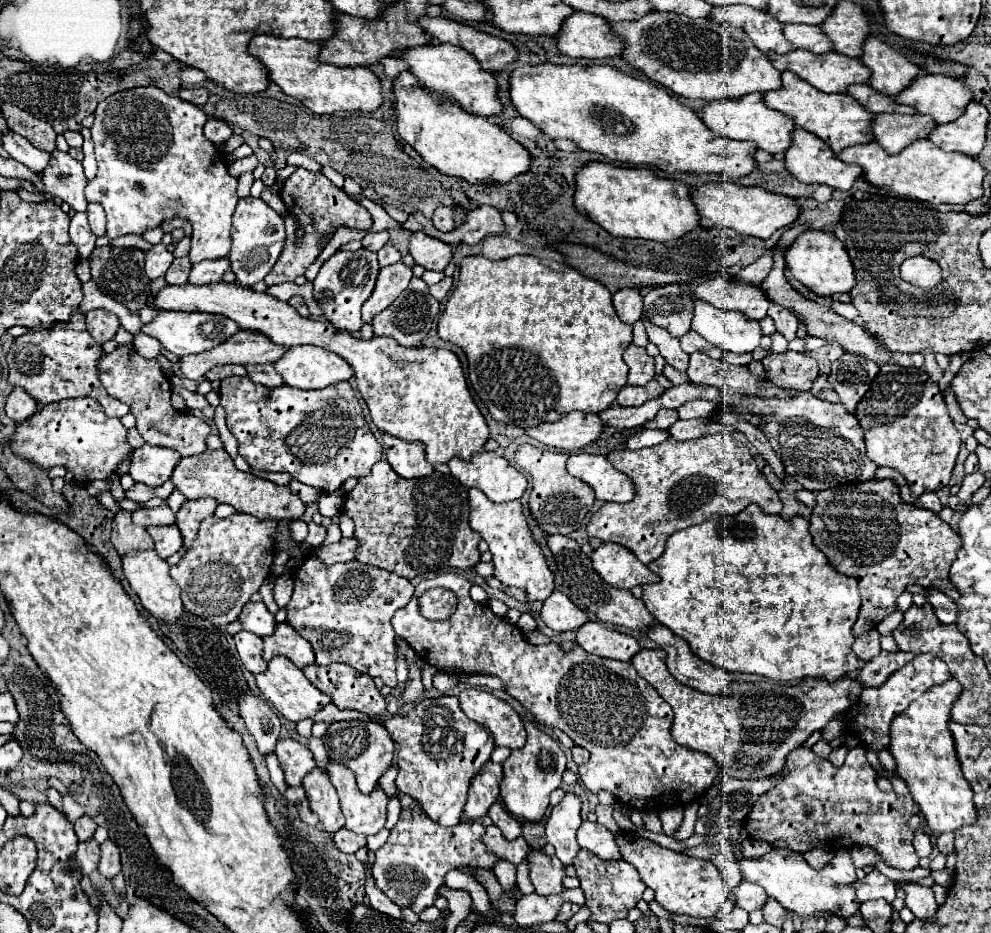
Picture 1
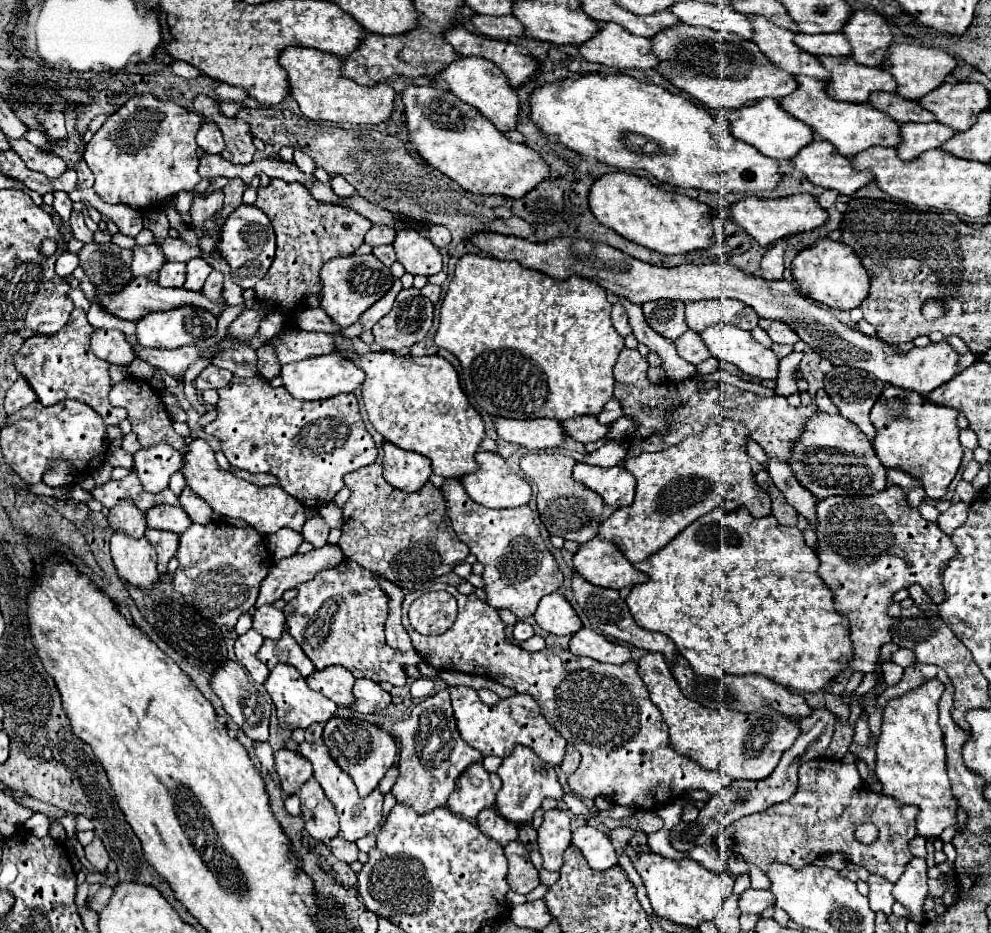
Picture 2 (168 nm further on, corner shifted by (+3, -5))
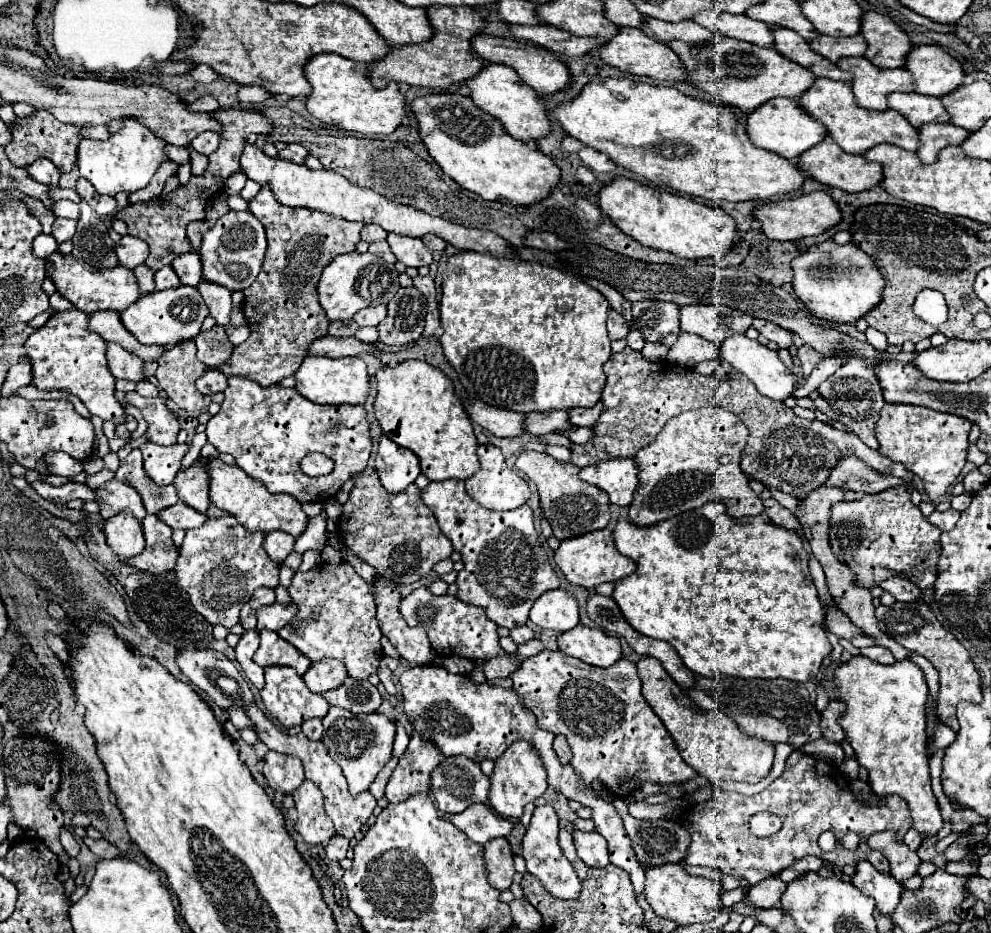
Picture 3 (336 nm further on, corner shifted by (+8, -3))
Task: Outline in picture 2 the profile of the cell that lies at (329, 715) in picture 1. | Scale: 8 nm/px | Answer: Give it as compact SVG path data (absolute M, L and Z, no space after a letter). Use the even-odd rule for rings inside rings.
M448 688L430 698L424 698L420 704L412 708L408 716L400 716L400 718L354 714L354 710L350 708L338 708L334 716L370 720L376 726L382 726L382 730L390 732L392 738L396 738L402 746L406 744L406 754L400 754L400 762L398 762L400 776L392 786L392 794L400 804L410 806L418 814L428 814L438 806L446 806L448 796L454 792L454 780L458 780L458 774L462 774L466 766L472 766L474 762L484 758L458 734Z

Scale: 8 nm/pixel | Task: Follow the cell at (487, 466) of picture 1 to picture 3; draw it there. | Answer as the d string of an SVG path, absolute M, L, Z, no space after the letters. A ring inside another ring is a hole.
M493 444L479 446L477 456L481 462L481 470L475 476L471 476L469 480L465 480L467 494L473 500L477 500L481 506L485 506L489 510L515 510L517 506L527 504L527 500L531 496L529 484L513 468L507 466L507 462L505 462L505 458L497 446L493 446Z

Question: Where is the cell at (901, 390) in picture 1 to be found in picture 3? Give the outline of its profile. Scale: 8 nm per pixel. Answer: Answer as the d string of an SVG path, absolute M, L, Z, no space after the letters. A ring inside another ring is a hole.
M885 404L875 426L875 436L881 444L879 452L901 462L909 472L919 476L931 502L937 502L943 494L947 494L949 486L961 474L967 460L969 432L971 422L965 418L905 404Z

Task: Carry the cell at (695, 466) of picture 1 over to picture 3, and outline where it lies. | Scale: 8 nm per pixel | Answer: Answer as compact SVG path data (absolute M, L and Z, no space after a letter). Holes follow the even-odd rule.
M697 408L683 412L679 416L673 416L661 434L653 440L653 444L641 448L635 456L635 462L639 466L639 488L633 496L633 502L629 506L629 518L637 526L649 526L657 524L665 518L671 518L679 512L699 508L707 504L709 500L721 500L727 506L729 516L733 518L745 518L745 516L757 516L763 512L763 500L749 488L749 480L739 468L741 450L747 444L747 426L729 410L725 408Z

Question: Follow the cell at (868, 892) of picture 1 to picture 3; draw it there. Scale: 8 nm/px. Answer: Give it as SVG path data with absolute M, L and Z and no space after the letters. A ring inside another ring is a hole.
M861 860L855 866L851 884L855 888L859 888L863 894L871 896L875 900L875 906L883 914L889 914L895 910L895 906L899 904L899 896L903 892L901 884L897 880L893 880L893 876L877 872L867 860Z

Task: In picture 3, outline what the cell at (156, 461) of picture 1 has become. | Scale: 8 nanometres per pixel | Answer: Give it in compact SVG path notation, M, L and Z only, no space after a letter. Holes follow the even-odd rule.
M145 442L141 446L145 472L159 486L171 484L173 478L175 478L175 474L181 468L181 458L185 456L187 450L189 450L187 444L161 446L161 444L153 444L153 442Z

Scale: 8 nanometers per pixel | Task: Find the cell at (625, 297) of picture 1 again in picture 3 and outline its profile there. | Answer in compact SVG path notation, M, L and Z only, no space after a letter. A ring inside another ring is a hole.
M609 310L609 318L607 318L607 330L609 330L609 338L611 340L621 340L627 338L629 334L629 324L625 324L623 316L615 310Z

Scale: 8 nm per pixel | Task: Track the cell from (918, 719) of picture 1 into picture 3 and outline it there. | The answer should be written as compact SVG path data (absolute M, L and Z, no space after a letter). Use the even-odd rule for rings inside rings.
M855 656L847 664L841 664L833 670L831 680L835 682L833 698L845 704L845 712L839 718L839 724L845 732L845 740L855 750L857 762L869 772L869 784L877 796L901 796L913 816L913 828L919 834L935 836L943 828L941 810L937 798L931 790L929 764L927 764L927 732L925 732L925 702L927 702L927 682L923 670L911 660L897 660L893 664L877 664L865 656Z

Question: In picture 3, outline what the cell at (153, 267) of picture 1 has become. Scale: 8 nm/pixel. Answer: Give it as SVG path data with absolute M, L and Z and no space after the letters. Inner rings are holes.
M123 236L115 246L113 246L117 258L119 258L119 264L133 270L135 266L141 266L145 264L145 258L149 256L149 248L143 240L139 238L133 238L133 236Z

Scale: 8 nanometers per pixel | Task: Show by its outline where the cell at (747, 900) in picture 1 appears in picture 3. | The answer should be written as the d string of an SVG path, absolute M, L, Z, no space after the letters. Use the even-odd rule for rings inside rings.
M771 876L761 880L761 884L751 886L747 900L757 908L773 908L779 904L781 892L785 892L785 882L779 876Z

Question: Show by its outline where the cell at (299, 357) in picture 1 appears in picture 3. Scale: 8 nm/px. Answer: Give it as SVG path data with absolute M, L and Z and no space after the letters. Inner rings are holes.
M307 356L295 374L297 392L315 404L365 404L369 396L369 374L361 358L315 358Z

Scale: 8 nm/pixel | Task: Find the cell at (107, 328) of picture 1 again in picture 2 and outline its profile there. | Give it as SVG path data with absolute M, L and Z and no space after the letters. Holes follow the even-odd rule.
M94 328L92 336L90 336L90 346L98 358L112 362L112 364L128 366L136 358L134 348L126 342L126 338L120 330Z

